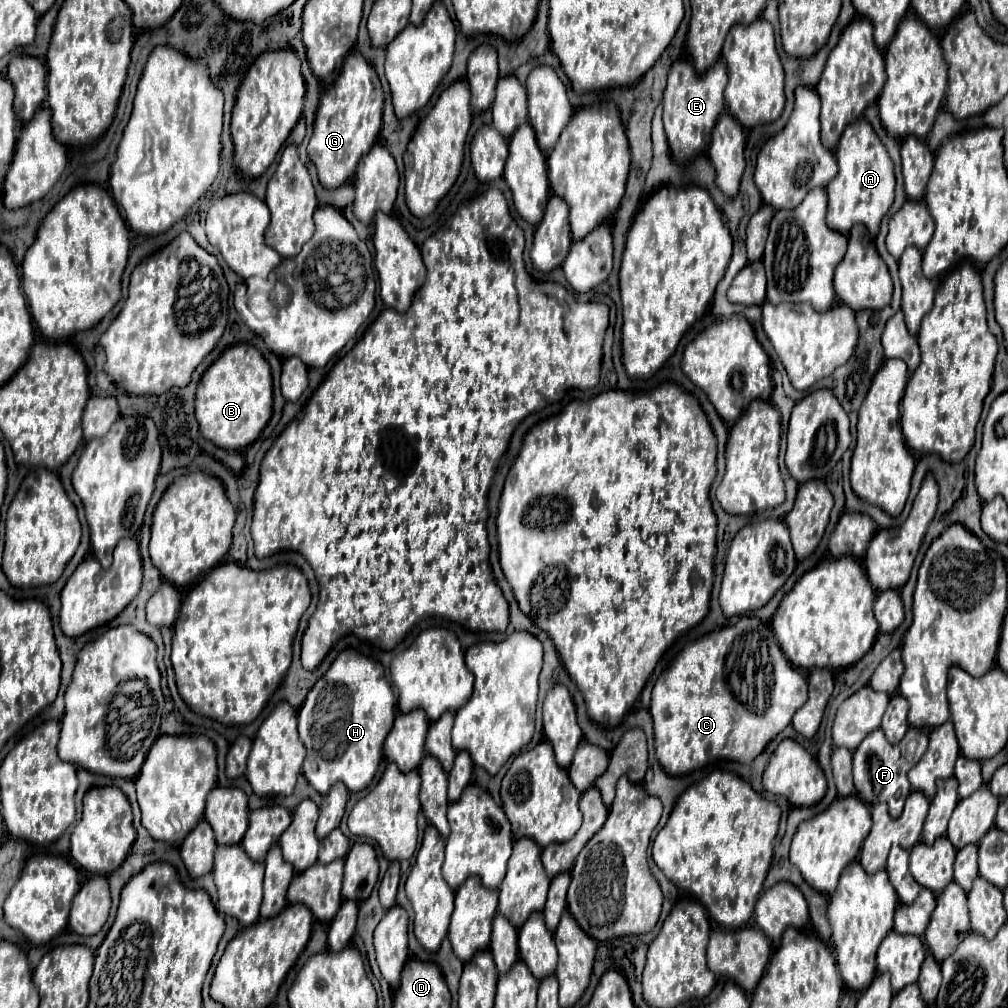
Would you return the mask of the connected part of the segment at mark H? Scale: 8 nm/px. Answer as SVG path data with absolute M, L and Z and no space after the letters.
M351 647L343 649L337 655L337 659L331 663L327 673L307 693L305 703L299 709L299 717L297 717L299 719L299 737L307 749L307 757L303 763L303 775L307 777L307 781L321 795L327 795L331 785L337 781L345 783L349 791L365 789L377 773L379 761L383 757L383 741L393 725L395 713L397 713L395 697L393 697L389 681L385 679L383 665L371 657L357 653Z

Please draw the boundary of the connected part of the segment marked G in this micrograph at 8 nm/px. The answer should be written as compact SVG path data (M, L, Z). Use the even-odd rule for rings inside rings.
M353 51L347 55L343 69L341 69L339 77L335 79L335 83L331 87L327 87L327 91L321 95L321 103L319 103L315 123L313 123L313 137L307 147L309 159L317 167L317 175L319 175L319 181L323 187L335 189L335 187L347 183L349 179L353 179L359 159L377 141L377 135L381 129L381 115L383 115L383 89L381 89L379 77L377 77L375 69L357 51Z

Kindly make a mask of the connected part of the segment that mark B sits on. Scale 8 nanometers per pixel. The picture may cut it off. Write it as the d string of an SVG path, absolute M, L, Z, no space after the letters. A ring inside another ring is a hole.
M247 343L227 347L223 355L203 373L195 393L195 415L203 437L213 441L217 447L231 451L243 451L259 437L271 417L271 405L271 367L261 351Z

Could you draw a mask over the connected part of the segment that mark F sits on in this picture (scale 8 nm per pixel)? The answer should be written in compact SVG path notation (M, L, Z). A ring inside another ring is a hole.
M911 727L897 745L891 745L881 729L867 733L867 737L853 751L853 779L857 795L871 805L885 801L889 805L891 815L899 817L903 803L911 793L907 771L923 757L925 751L927 751L927 731L921 727Z

